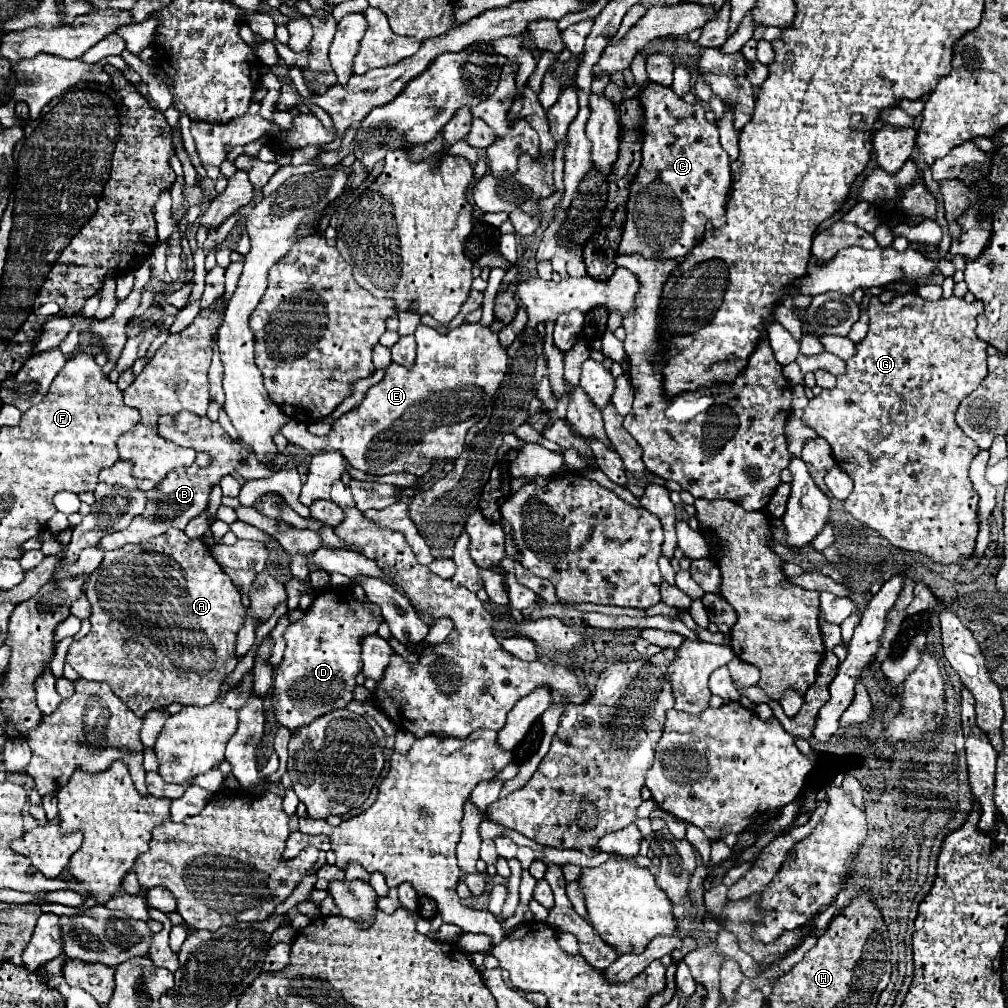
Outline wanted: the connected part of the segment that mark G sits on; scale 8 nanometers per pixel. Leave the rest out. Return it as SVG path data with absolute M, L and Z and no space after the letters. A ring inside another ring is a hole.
M919 294L895 296L889 304L881 304L879 298L873 296L871 302L869 302L867 312L869 312L869 318L871 318L869 320L869 332L867 332L867 338L857 344L857 354L851 360L847 360L847 374L837 376L837 386L835 388L823 390L819 396L809 400L809 404L805 408L805 414L803 414L803 422L807 426L811 426L819 436L823 436L829 442L839 468L843 468L851 476L855 488L849 494L849 498L843 502L843 506L849 514L853 514L865 526L877 530L883 538L891 540L891 544L901 548L901 550L921 552L937 564L953 564L961 556L971 556L973 554L977 532L979 532L977 520L975 520L977 518L979 496L973 490L973 484L969 480L969 464L979 454L979 446L961 432L961 428L955 422L955 412L957 412L959 402L965 396L969 396L987 374L987 354L985 354L985 350L987 350L989 344L981 342L975 334L977 316L983 312L983 304L979 300L969 304L963 298L955 298L955 296L941 298L937 302L927 302Z

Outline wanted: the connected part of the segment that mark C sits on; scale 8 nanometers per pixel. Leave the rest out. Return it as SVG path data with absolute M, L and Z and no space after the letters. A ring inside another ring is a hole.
M649 82L645 86L641 102L647 122L643 138L643 162L631 186L627 202L627 220L623 226L619 252L623 254L639 252L645 258L657 260L665 258L681 260L701 240L707 222L711 222L716 228L725 223L725 196L729 194L731 162L727 152L719 144L717 126L705 120L705 110L701 104L687 104L671 88L657 86L655 82Z

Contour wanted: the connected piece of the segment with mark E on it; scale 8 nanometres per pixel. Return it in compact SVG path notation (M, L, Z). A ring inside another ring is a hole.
M419 324L417 330L415 330L415 340L417 340L417 360L415 360L415 366L413 366L411 370L407 370L405 366L397 366L395 362L389 364L385 378L383 378L379 384L371 386L371 390L367 392L365 400L363 400L357 408L349 410L349 412L343 414L339 420L335 420L333 426L331 426L331 432L329 432L329 436L327 436L327 450L337 450L337 452L341 452L343 458L345 458L353 468L363 470L365 474L383 476L383 474L395 474L395 472L409 472L409 474L413 474L413 476L419 478L419 476L427 474L435 462L455 460L455 458L463 452L463 438L465 438L467 430L469 430L473 424L477 424L477 422L485 416L485 410L487 410L487 406L489 406L491 396L497 392L499 384L503 382L503 376L505 376L505 370L507 370L507 352L501 348L499 338L497 338L495 332L491 332L491 328L483 328L481 324L461 324L459 328L451 330L449 334L439 334L437 330ZM437 370L449 370L449 372L443 376L443 374L437 374Z

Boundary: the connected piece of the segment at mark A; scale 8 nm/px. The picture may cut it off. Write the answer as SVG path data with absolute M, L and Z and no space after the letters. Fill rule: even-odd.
M167 530L163 536L149 538L147 542L127 544L125 548L117 548L117 550L105 554L101 566L89 574L85 594L87 594L87 600L91 602L91 608L93 608L91 618L89 618L91 620L91 632L85 638L73 642L69 646L69 652L67 652L67 662L71 664L71 668L81 678L95 680L95 682L107 682L111 686L111 690L115 692L115 696L121 698L133 710L133 714L139 718L143 718L149 710L167 708L173 702L179 702L183 706L209 706L217 698L219 686L233 672L233 668L237 664L235 642L237 642L237 632L245 622L245 606L241 604L241 592L233 586L229 576L215 562L209 546L205 546L201 540L189 540L183 530Z

